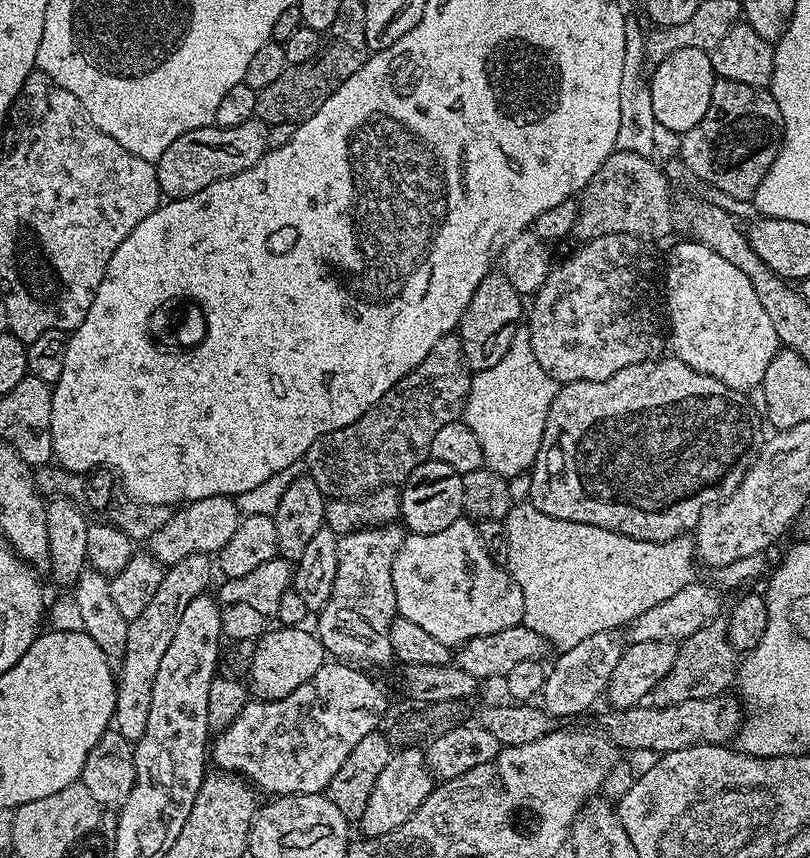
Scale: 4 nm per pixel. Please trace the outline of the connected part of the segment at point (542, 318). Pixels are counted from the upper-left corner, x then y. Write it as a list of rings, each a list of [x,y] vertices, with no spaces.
[[[606,234],[602,238],[581,243],[580,249],[573,256],[568,256],[560,265],[558,263],[551,269],[546,282],[536,291],[536,295],[531,297],[530,311],[526,316],[526,326],[530,330],[530,342],[534,346],[534,356],[542,365],[542,370],[550,374],[561,385],[570,382],[585,380],[586,382],[602,382],[606,378],[614,378],[618,370],[626,370],[626,366],[634,366],[643,360],[653,359],[660,348],[660,328],[656,325],[656,288],[658,292],[658,272],[656,276],[656,264],[652,261],[652,256],[648,253],[649,245],[641,240],[639,236],[630,234]]]

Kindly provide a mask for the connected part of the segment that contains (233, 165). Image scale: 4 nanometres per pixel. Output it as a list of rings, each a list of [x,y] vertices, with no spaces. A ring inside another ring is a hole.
[[[253,118],[240,126],[195,128],[174,138],[174,142],[166,146],[162,158],[154,162],[161,193],[168,198],[193,196],[222,178],[230,178],[254,166],[269,151],[268,132],[269,125]]]

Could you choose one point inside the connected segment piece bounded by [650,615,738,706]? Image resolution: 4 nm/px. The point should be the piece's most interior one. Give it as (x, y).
(705, 665)

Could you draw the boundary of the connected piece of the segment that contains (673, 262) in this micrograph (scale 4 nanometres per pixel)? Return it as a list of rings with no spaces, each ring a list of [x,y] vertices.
[[[684,238],[681,244],[672,248],[668,256],[668,273],[663,273],[662,288],[668,291],[668,328],[672,331],[671,355],[677,360],[686,362],[698,374],[706,374],[710,378],[718,378],[726,386],[745,394],[759,389],[766,374],[766,366],[781,347],[780,339],[774,334],[774,325],[766,310],[762,310],[762,302],[758,302],[758,294],[754,294],[754,286],[750,286],[750,278],[738,270],[738,266],[726,262],[722,254],[714,254],[710,246],[691,238]]]

